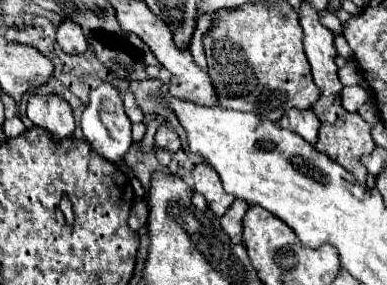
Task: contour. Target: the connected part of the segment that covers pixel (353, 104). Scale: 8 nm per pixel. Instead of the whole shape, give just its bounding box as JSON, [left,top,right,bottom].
[340,85,368,113]

